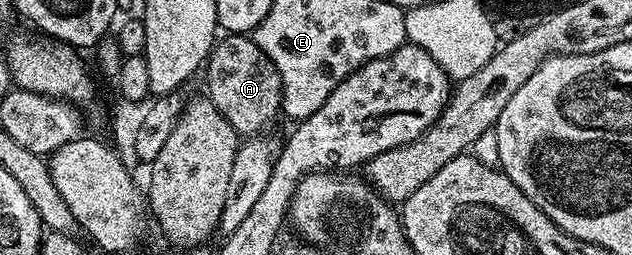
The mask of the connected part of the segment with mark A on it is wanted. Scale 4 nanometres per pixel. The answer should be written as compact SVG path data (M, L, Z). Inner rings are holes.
M227 34L220 37L210 47L205 74L206 70L206 97L211 99L217 112L221 112L225 120L229 120L236 134L258 136L268 129L267 125L275 117L280 117L283 109L281 76L273 60L269 60L269 56L265 56L261 48L257 48L254 37L245 34Z

